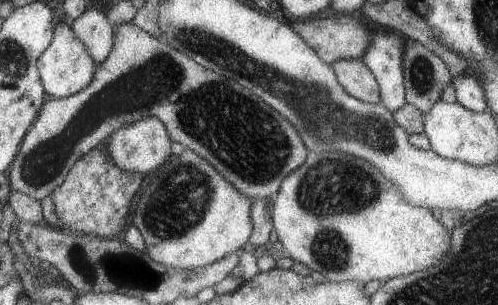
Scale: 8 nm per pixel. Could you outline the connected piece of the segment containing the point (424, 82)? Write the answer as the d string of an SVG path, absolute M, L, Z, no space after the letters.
M408 40L409 48L405 48L404 54L404 79L405 102L415 106L421 115L424 115L431 105L439 100L441 92L451 81L446 64L433 51L419 44L417 41Z

